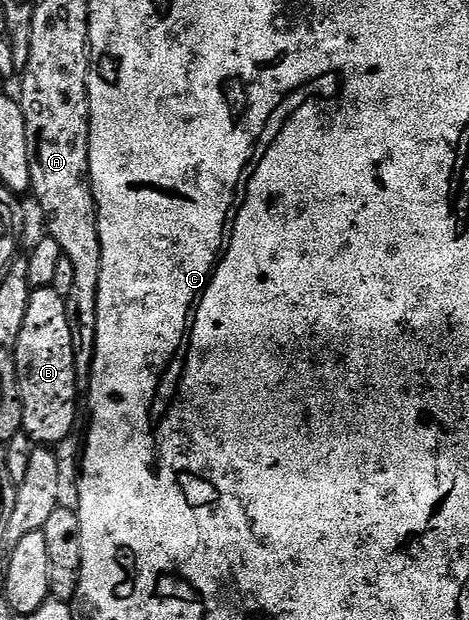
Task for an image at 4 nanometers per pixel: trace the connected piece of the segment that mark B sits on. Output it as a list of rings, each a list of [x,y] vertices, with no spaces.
[[[49,286],[35,289],[30,298],[30,306],[26,306],[26,322],[22,322],[22,334],[18,334],[16,347],[16,369],[20,383],[20,401],[24,415],[23,431],[36,446],[57,446],[72,432],[76,424],[76,355],[70,334],[70,318],[68,302],[57,294],[56,289]]]

